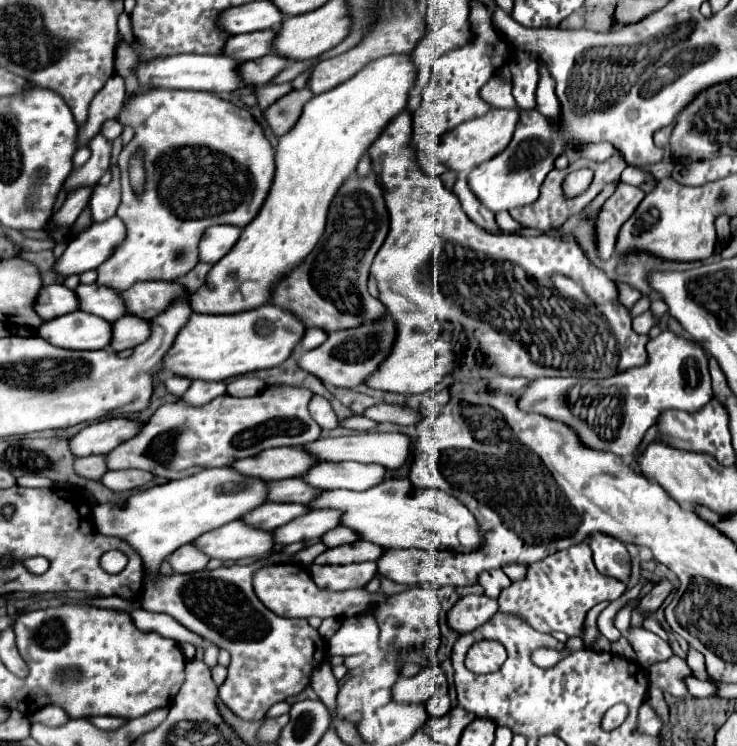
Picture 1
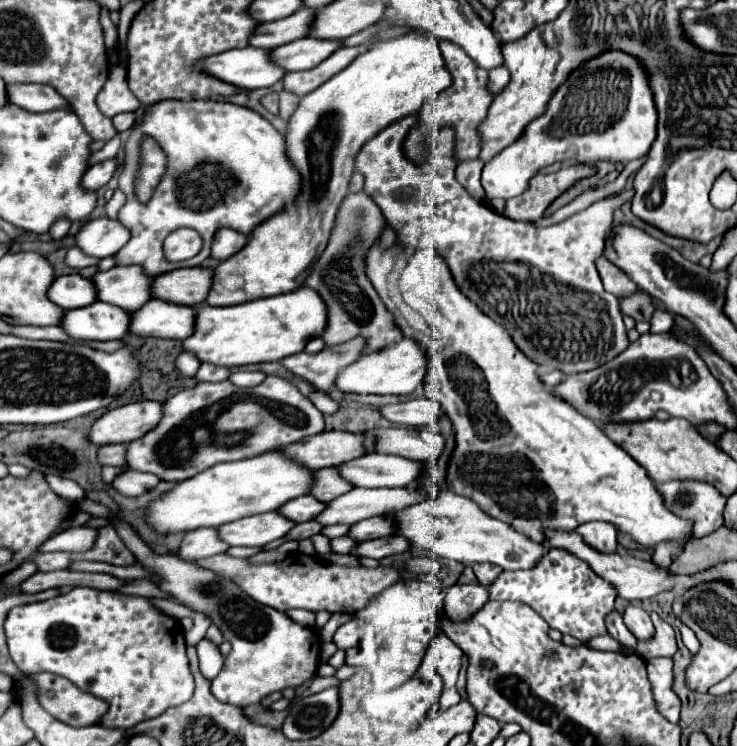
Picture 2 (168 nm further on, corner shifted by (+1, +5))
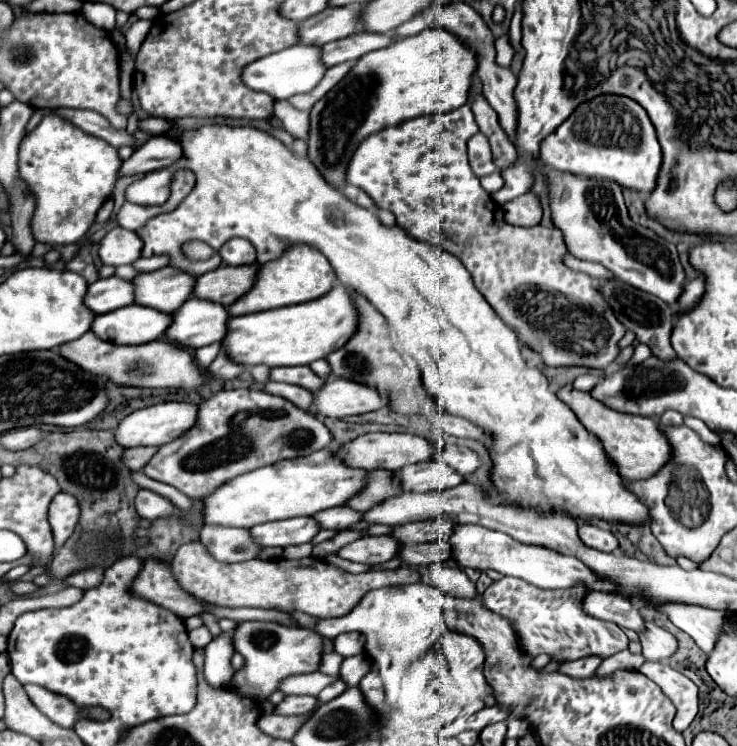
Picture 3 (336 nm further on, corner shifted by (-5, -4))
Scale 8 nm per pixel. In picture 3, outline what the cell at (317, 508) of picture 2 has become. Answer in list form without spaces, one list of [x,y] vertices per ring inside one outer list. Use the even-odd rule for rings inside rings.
[[[333,507],[333,509],[325,509],[317,515],[313,515],[313,519],[317,519],[321,529],[335,529],[335,531],[343,531],[353,527],[355,523],[359,523],[361,513],[353,511],[349,507]]]

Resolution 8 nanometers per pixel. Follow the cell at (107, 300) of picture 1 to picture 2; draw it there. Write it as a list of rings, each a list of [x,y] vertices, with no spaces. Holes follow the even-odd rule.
[[[115,266],[93,276],[99,300],[111,302],[125,310],[139,310],[151,296],[153,276],[147,276],[143,266]]]

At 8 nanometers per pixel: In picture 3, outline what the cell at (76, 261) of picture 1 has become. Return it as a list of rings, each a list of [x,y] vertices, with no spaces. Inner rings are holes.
[[[121,227],[111,229],[99,243],[99,257],[105,265],[131,265],[141,255],[141,239],[135,231]]]

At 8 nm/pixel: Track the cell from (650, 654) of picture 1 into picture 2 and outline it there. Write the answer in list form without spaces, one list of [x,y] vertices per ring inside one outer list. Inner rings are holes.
[[[629,604],[629,606],[625,608],[625,612],[623,612],[623,622],[625,622],[625,626],[635,634],[637,640],[649,640],[649,638],[653,636],[653,632],[655,632],[649,614],[647,614],[643,608],[633,606],[633,604]]]

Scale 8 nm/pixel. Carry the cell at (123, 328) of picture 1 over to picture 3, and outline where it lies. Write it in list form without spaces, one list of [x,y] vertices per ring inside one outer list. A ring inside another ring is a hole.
[[[191,297],[173,311],[173,323],[163,337],[181,347],[199,349],[225,337],[227,319],[229,315],[223,305]]]

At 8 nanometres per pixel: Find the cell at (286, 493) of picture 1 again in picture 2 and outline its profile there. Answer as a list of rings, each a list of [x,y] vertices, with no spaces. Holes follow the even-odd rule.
[[[323,468],[323,470],[317,470],[317,482],[315,482],[311,494],[315,498],[319,498],[319,502],[331,502],[331,500],[339,498],[341,494],[347,494],[351,488],[353,488],[353,484],[347,482],[339,474],[339,468]]]

